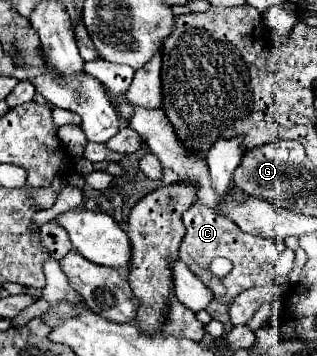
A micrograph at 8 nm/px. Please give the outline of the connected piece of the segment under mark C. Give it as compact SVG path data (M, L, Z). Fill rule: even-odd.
M192 204L184 216L182 216L184 224L186 224L186 236L182 240L180 246L180 260L206 284L210 286L210 290L214 292L214 300L210 302L210 306L206 308L206 312L224 324L224 336L234 328L234 324L230 322L228 316L228 306L234 302L234 298L252 288L252 286L262 286L262 284L270 284L276 280L276 260L280 256L280 252L286 248L284 240L274 240L274 238L258 238L252 234L242 232L234 222L230 222L228 218L224 218L222 214L202 206L202 204ZM212 258L228 258L232 260L234 268L228 276L218 278L210 272L210 260Z

